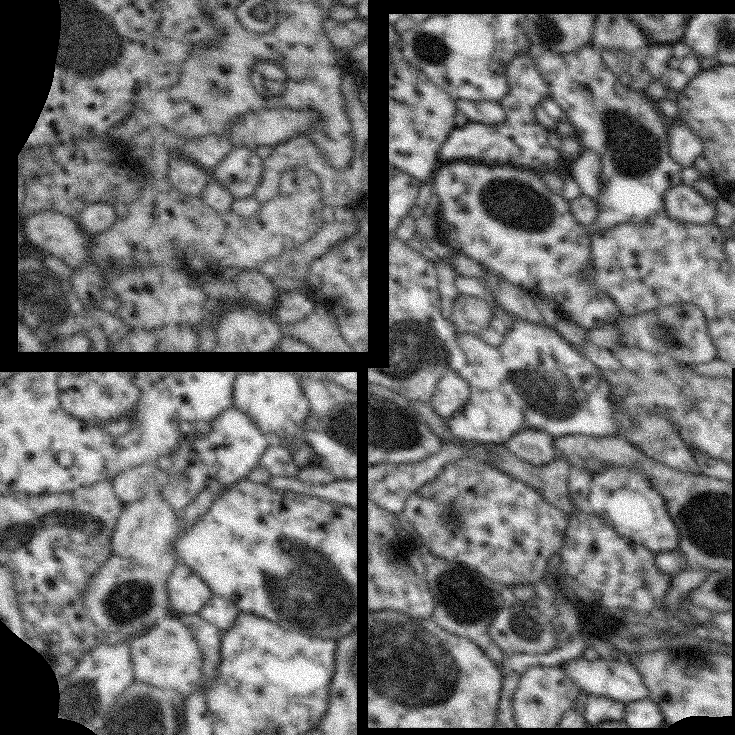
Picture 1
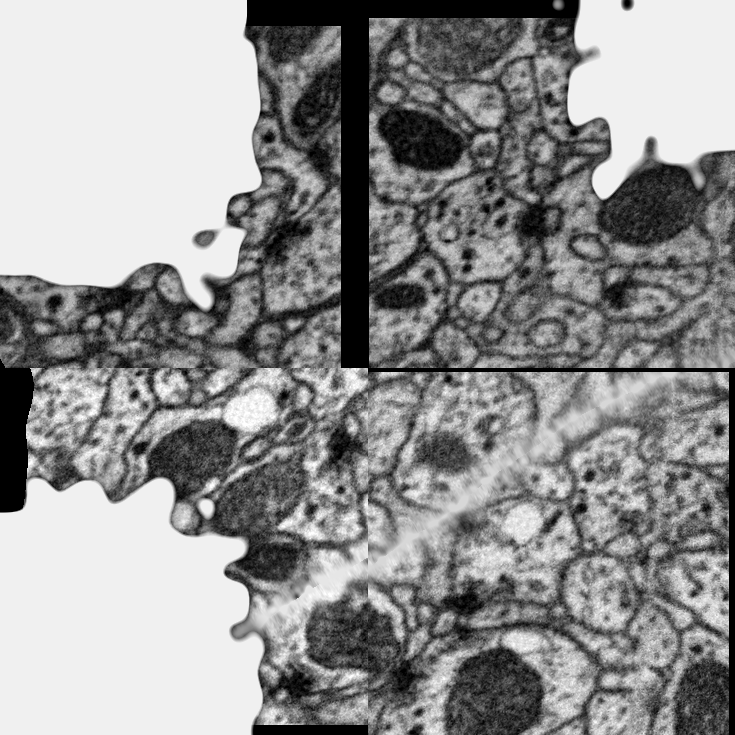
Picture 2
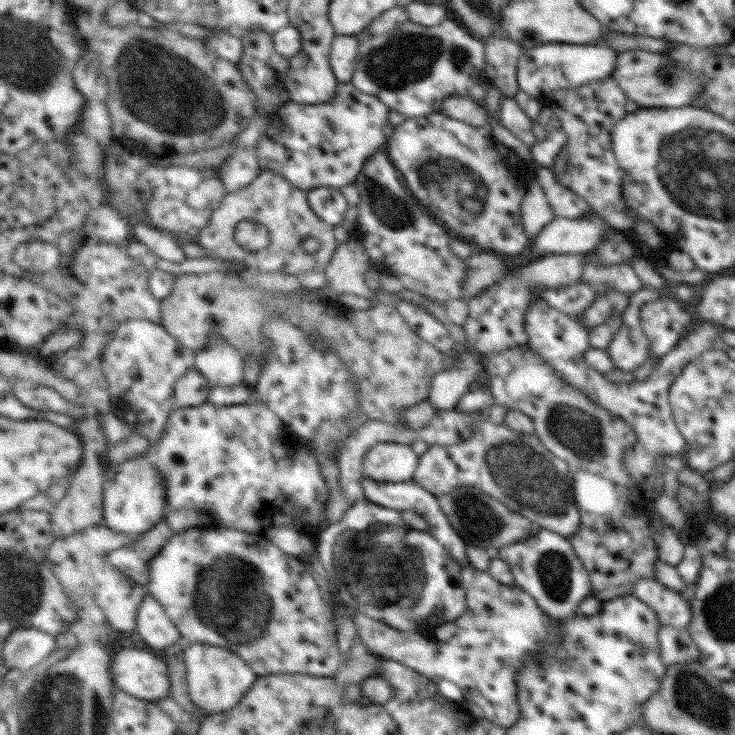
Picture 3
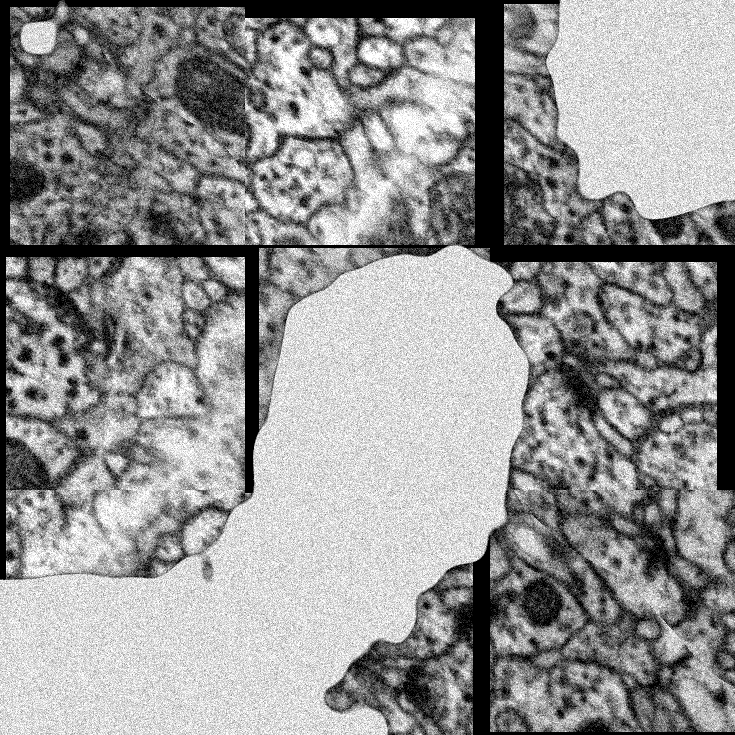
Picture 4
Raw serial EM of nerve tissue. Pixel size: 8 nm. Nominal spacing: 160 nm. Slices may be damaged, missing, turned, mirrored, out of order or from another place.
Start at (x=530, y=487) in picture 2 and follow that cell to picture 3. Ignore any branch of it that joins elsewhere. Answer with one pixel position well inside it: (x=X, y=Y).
(x=194, y=389)

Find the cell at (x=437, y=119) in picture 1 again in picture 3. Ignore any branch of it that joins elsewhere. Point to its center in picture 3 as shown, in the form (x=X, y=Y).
(x=329, y=146)

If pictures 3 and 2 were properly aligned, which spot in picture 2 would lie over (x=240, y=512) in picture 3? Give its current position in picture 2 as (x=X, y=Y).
(x=496, y=608)

